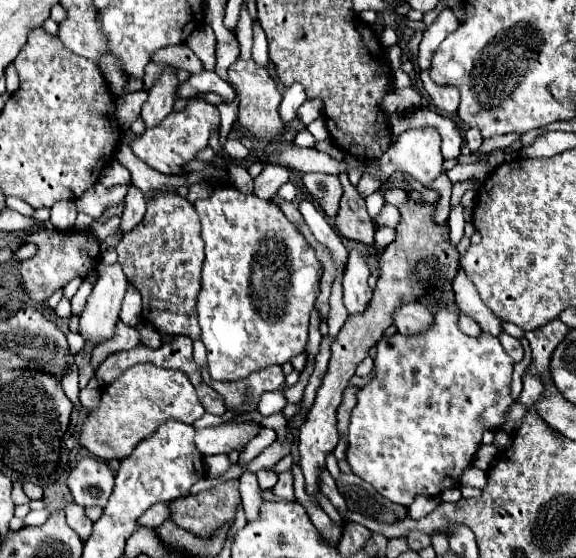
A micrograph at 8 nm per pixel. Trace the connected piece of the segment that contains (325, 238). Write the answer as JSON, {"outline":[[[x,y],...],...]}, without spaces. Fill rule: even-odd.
{"outline":[[[301,199],[297,207],[299,207],[303,219],[307,221],[307,225],[311,227],[315,239],[331,249],[331,253],[333,253],[333,257],[335,257],[335,263],[337,263],[337,271],[341,271],[341,269],[343,269],[343,263],[347,261],[347,255],[349,255],[349,253],[347,253],[347,249],[345,249],[339,233],[331,229],[331,225],[327,223],[325,215],[321,215],[311,201]]]}

